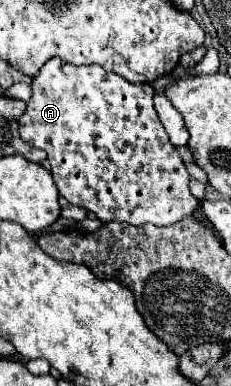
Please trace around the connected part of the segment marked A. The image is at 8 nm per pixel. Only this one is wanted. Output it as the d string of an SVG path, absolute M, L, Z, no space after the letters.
M53 57L53 59L49 59L41 67L41 71L37 73L37 77L33 77L31 89L33 89L33 95L27 101L25 113L19 117L19 133L21 133L21 139L25 143L37 147L37 149L43 149L47 153L47 161L51 163L53 181L55 181L59 193L71 205L79 205L79 207L85 207L87 211L93 211L97 215L97 219L101 219L103 223L109 223L109 221L125 221L125 223L131 223L131 225L145 225L145 223L171 225L171 223L179 223L185 217L189 217L189 215L195 213L195 209L199 207L199 201L189 191L191 175L189 175L189 171L187 171L181 155L177 153L177 149L171 145L169 135L167 135L167 131L163 129L163 125L161 125L161 121L157 117L157 111L153 109L155 89L153 89L151 83L129 83L127 79L123 79L121 75L117 75L113 71L105 71L101 65L77 67L77 65L71 65L71 63L67 63L67 61L59 59L59 57Z

